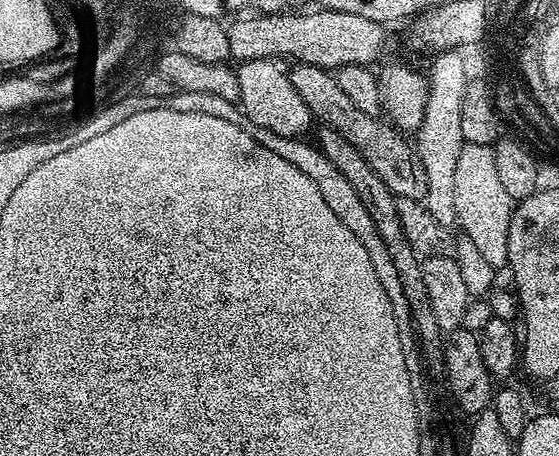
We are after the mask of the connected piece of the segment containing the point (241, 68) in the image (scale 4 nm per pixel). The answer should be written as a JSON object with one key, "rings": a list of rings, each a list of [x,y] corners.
{"rings":[[[270,58],[242,62],[236,68],[239,85],[238,104],[244,115],[255,126],[265,127],[266,130],[273,131],[274,134],[286,137],[306,136],[306,132],[310,129],[311,124],[314,124],[315,118],[305,106],[305,101],[301,99],[301,95],[297,94],[288,72],[285,69],[282,70],[278,65],[280,65],[278,62]]]}

